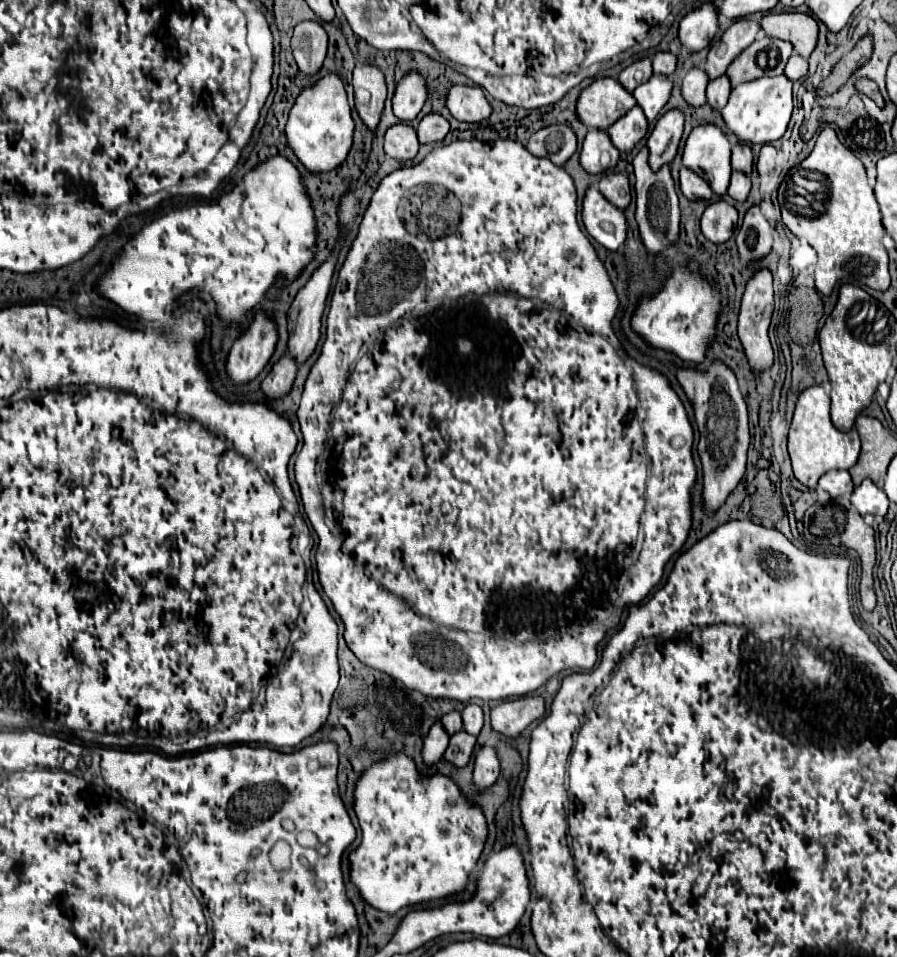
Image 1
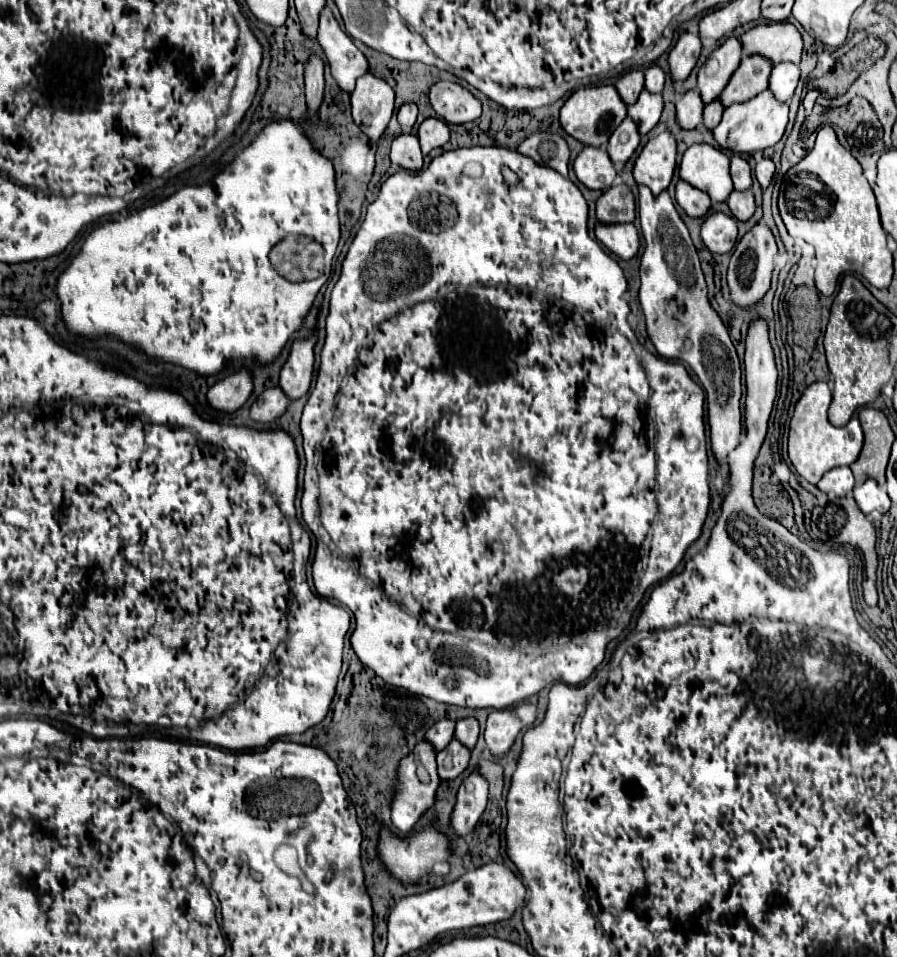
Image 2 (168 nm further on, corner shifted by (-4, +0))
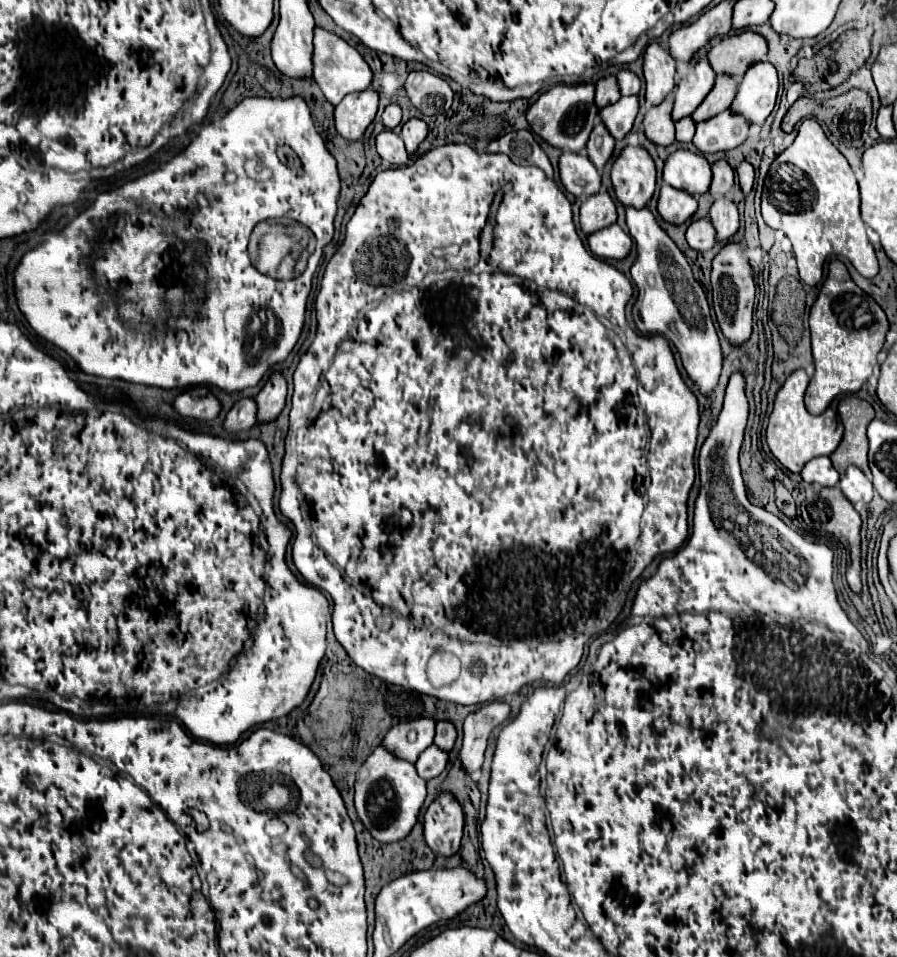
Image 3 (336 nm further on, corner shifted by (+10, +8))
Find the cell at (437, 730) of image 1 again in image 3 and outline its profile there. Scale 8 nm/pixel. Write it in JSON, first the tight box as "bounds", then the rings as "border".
{"bounds":[355,748,425,844],"border":[[[375,748],[363,762],[355,780],[355,810],[369,834],[381,842],[391,844],[403,840],[415,826],[419,810],[425,802],[425,780],[419,778],[415,766],[393,758],[385,748]]]}

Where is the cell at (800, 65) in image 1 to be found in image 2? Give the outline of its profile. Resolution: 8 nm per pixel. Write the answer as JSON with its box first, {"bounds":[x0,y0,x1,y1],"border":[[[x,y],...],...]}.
{"bounds":[769,62,801,102],"border":[[[787,62],[777,64],[769,78],[769,90],[775,94],[777,100],[789,102],[793,98],[799,78],[801,78],[801,70],[797,64],[787,64]]]}

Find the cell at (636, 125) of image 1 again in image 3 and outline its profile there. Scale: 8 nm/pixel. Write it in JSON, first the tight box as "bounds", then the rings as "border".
{"bounds":[587,122,615,172],"border":[[[597,122],[591,136],[589,136],[589,142],[587,142],[587,156],[589,156],[589,160],[595,164],[595,168],[599,172],[603,170],[603,166],[611,158],[613,148],[615,148],[613,136],[609,136],[607,128],[601,122]]]}

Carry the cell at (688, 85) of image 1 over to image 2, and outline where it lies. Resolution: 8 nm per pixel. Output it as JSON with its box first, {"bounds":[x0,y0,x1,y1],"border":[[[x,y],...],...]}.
{"bounds":[677,90,703,128],"border":[[[687,90],[685,96],[679,98],[677,106],[677,122],[681,128],[695,128],[703,122],[703,98],[699,90]]]}

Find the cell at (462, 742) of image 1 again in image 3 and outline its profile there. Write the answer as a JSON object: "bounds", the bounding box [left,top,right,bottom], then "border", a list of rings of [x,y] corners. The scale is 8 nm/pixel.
{"bounds":[415,746,447,780],"border":[[[429,746],[415,762],[415,768],[423,780],[431,780],[439,776],[445,770],[445,766],[447,766],[447,752],[443,752],[437,746]]]}

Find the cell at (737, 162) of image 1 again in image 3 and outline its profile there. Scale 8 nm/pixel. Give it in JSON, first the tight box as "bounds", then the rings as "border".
{"bounds":[709,160,733,198],"border":[[[717,160],[713,166],[713,178],[711,178],[711,186],[709,186],[709,194],[713,198],[721,198],[727,196],[733,188],[733,170],[725,160]]]}

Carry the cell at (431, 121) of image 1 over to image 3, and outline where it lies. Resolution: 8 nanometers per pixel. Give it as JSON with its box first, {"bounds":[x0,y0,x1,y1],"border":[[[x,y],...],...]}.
{"bounds":[401,118,427,154],"border":[[[411,118],[409,122],[405,122],[401,136],[403,136],[403,142],[407,146],[407,152],[413,154],[427,136],[427,124],[419,118]]]}

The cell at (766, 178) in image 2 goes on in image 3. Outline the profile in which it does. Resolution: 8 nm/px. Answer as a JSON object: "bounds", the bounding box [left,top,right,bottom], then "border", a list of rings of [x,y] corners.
{"bounds":[737,162,755,194],"border":[[[741,162],[737,166],[737,178],[739,178],[739,186],[741,186],[743,194],[749,194],[753,188],[753,178],[755,178],[753,166],[749,162]]]}

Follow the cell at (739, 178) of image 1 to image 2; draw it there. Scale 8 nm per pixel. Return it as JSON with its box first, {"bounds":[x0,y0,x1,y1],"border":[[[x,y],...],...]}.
{"bounds":[727,188,755,220],"border":[[[751,188],[749,190],[733,190],[729,200],[727,200],[727,206],[729,206],[729,212],[739,218],[739,220],[749,220],[755,212],[755,202],[753,202],[753,192]]]}

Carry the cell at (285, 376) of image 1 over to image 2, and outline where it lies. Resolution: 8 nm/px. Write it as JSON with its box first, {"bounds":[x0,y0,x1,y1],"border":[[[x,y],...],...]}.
{"bounds":[251,386,289,422],"border":[[[279,386],[267,388],[251,406],[251,418],[255,422],[273,422],[275,418],[279,418],[285,408],[287,408],[289,400],[287,394],[281,392]]]}

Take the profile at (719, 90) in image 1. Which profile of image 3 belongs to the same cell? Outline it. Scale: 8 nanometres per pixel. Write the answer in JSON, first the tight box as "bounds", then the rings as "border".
{"bounds":[675,116,695,144],"border":[[[689,116],[675,124],[675,140],[677,142],[687,144],[687,142],[693,140],[693,134],[695,134],[695,124],[693,124],[693,120]]]}

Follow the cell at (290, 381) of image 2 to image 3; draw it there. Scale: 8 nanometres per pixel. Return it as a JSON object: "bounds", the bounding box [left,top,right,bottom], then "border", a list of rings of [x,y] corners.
{"bounds":[255,374,287,424],"border":[[[273,374],[261,392],[255,396],[257,404],[257,424],[273,422],[285,406],[287,398],[287,382],[281,374]]]}

